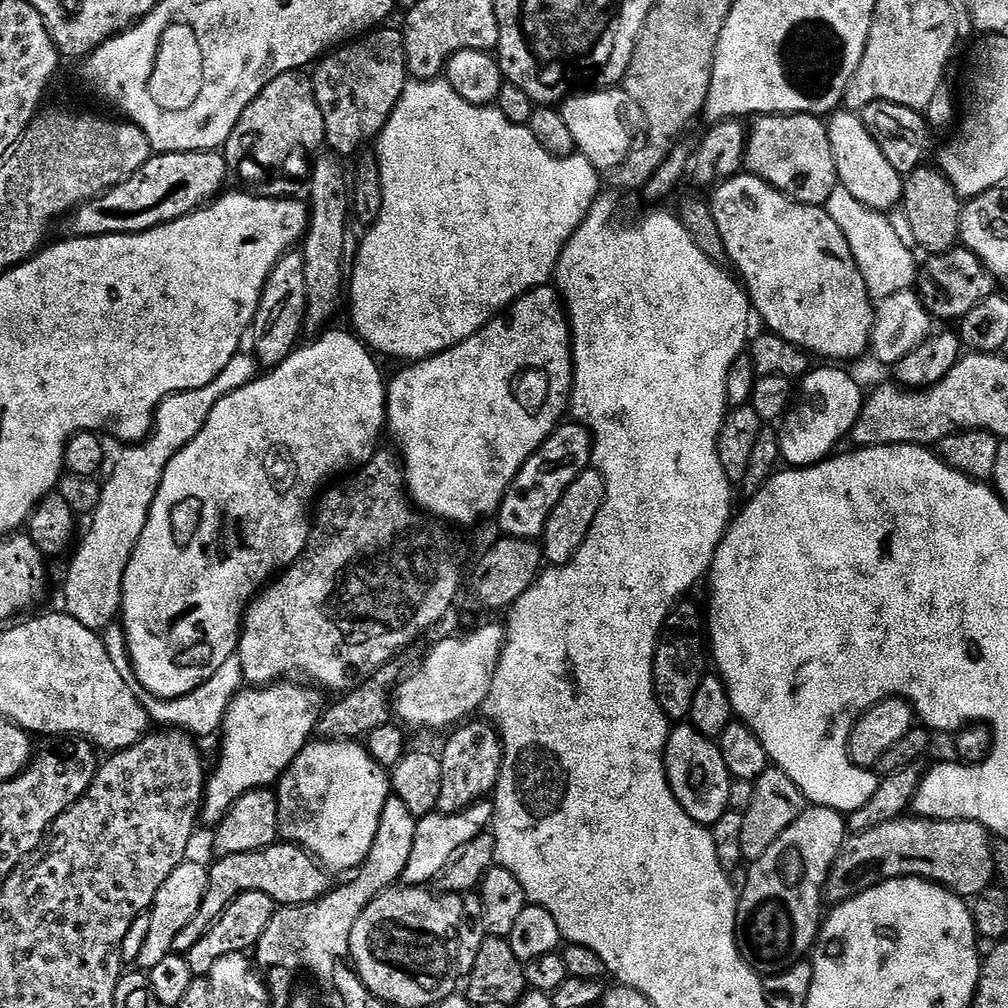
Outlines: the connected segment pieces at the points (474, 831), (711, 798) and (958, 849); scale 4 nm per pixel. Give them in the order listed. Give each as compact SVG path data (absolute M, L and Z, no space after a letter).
M491 799L479 800L474 806L462 810L458 814L442 814L431 812L428 816L417 819L414 830L414 850L406 861L406 870L402 877L403 883L413 887L425 887L435 881L438 874L442 874L442 866L454 858L458 846L478 838L478 834L489 831L492 822L494 804Z
M684 722L673 727L668 733L664 747L664 769L668 775L668 785L672 787L674 798L694 818L694 822L711 826L730 811L730 786L732 775L726 770L719 743L703 736L691 723Z
M901 818L886 822L886 826L874 826L874 830L857 832L844 841L842 850L824 880L822 896L829 905L841 904L854 898L884 880L897 880L903 876L917 876L920 880L931 880L941 884L961 898L977 896L982 890L993 887L996 874L994 840L989 831L976 820L926 820L923 818Z

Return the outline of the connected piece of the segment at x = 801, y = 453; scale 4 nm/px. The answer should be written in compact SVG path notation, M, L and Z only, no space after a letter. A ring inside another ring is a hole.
M840 366L813 367L799 381L792 407L778 428L780 437L780 459L793 468L810 468L821 464L837 451L840 439L851 433L854 422L858 422L866 396L860 393L860 384Z

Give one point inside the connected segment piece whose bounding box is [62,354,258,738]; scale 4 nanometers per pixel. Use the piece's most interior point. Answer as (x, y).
(94, 586)

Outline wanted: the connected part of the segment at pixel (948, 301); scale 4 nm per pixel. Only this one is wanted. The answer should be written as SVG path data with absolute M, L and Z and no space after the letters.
M957 246L946 254L928 256L925 261L916 277L914 291L933 321L958 322L963 316L970 314L970 310L974 310L978 302L990 298L997 291L998 285L989 274L987 266L968 248Z

